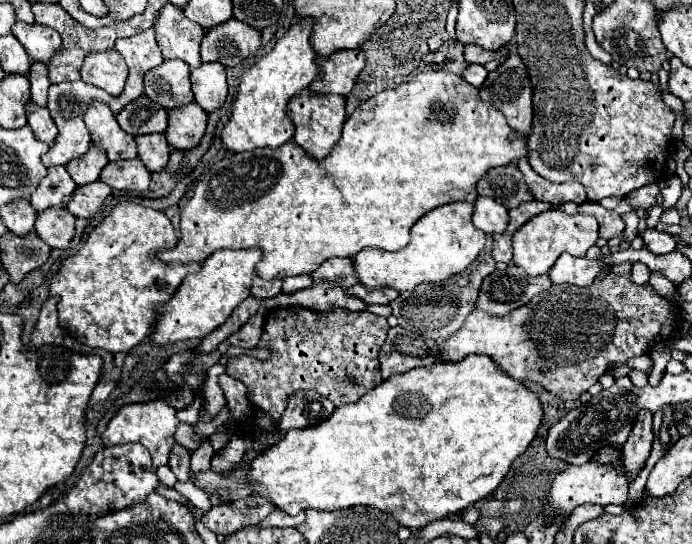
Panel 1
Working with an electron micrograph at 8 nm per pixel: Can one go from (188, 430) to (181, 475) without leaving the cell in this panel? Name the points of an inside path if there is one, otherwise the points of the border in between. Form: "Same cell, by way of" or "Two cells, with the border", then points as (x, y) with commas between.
Two cells, with the border (175, 442), (184, 445), (184, 447), (186, 447), (186, 449), (188, 450), (188, 453), (191, 454)

